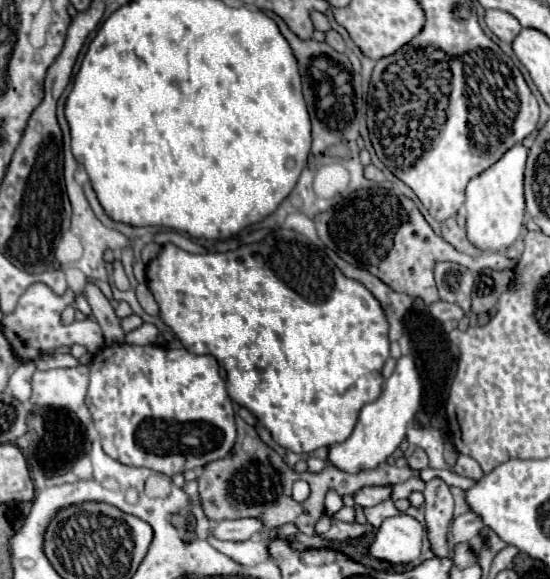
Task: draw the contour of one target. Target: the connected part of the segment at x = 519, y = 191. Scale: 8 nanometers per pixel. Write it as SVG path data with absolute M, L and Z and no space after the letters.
M517 143L503 157L487 167L483 173L473 177L467 185L467 237L475 247L481 249L503 249L509 247L523 229L525 219L525 195L523 195L523 171L525 171L527 147Z

